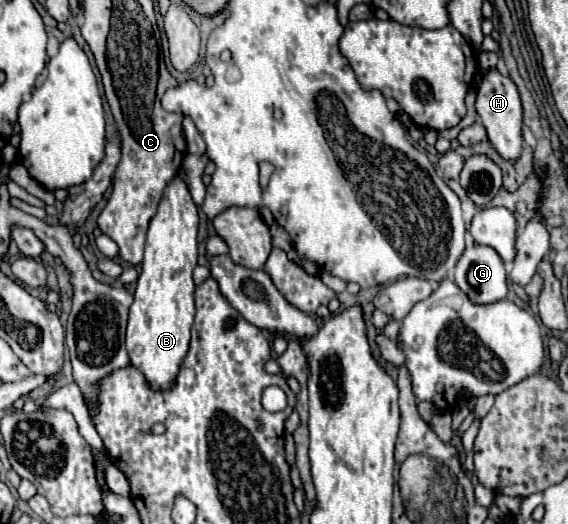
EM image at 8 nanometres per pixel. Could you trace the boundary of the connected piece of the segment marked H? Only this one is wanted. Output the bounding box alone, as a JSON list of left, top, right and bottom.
[475,69,523,161]

